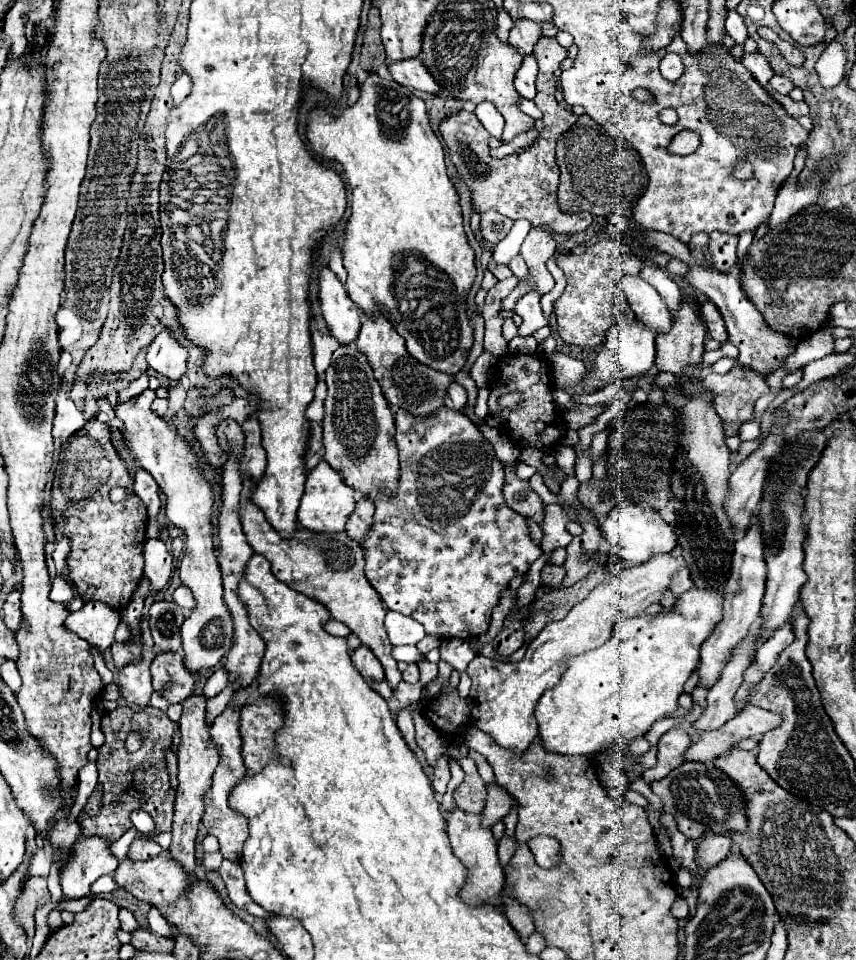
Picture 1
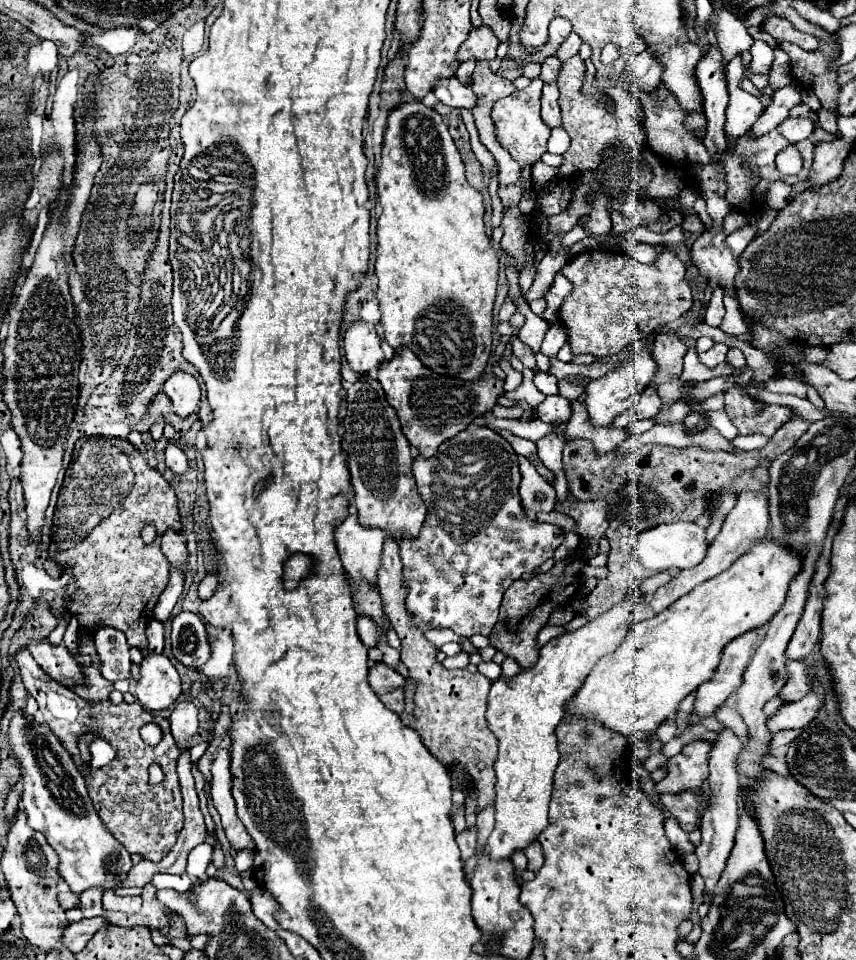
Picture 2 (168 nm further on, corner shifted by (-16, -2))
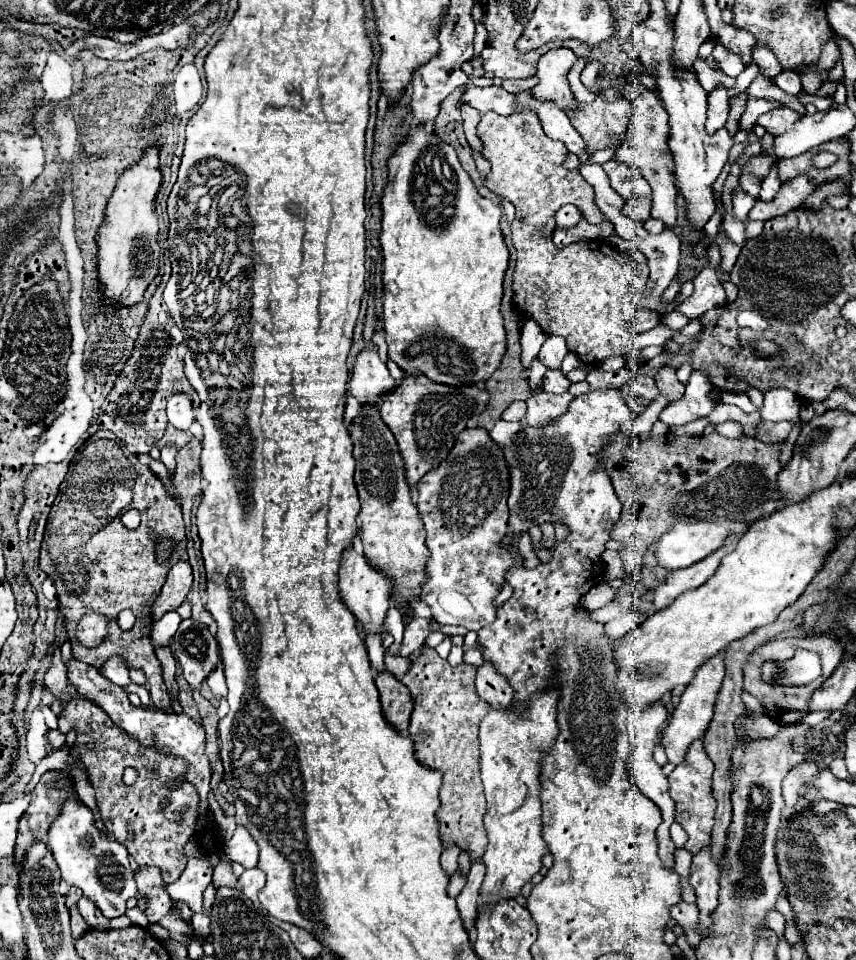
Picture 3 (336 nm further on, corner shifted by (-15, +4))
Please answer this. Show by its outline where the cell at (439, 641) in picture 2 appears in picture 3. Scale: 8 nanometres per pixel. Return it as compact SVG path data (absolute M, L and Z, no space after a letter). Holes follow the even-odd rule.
M415 617L412 621L405 626L403 641L399 650L399 655L402 657L413 654L432 633L431 619Z

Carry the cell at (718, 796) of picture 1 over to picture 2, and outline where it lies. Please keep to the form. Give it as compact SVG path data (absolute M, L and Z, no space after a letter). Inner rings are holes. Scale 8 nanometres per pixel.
M708 783L702 787L696 787L692 791L680 791L680 793L662 793L658 795L660 803L678 819L680 827L684 831L694 831L702 819L702 813L708 809Z

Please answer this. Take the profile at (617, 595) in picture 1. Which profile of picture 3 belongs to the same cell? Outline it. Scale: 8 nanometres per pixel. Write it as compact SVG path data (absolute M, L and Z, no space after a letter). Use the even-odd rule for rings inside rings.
M555 687L549 691L543 691L543 695L535 695L525 711L495 711L489 709L487 717L481 721L479 727L479 741L481 741L481 781L485 785L485 797L487 797L487 813L485 813L485 829L487 829L487 849L483 853L483 863L487 867L483 885L479 889L479 901L481 905L495 905L505 899L515 899L521 893L521 887L531 881L535 873L543 867L541 859L549 851L547 843L541 835L541 799L539 799L539 773L541 773L541 759L547 751L551 751L553 737L559 733L555 715L557 715L557 699L559 693Z

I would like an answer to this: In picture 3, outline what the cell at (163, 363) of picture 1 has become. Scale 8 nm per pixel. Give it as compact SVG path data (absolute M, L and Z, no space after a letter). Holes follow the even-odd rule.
M175 395L171 397L171 401L167 403L167 417L169 423L179 429L179 431L187 431L191 427L191 423L195 421L195 411L193 411L193 403L191 397L183 395Z

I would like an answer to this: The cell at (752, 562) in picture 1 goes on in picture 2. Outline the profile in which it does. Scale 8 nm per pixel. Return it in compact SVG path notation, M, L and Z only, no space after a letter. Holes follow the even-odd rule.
M764 627L746 631L744 635L736 637L722 649L720 665L716 667L712 679L704 681L696 691L694 713L690 717L692 725L698 723L702 717L712 715L714 709L720 707L730 693L736 693L736 689L742 685L742 675L750 663L750 657L762 633Z

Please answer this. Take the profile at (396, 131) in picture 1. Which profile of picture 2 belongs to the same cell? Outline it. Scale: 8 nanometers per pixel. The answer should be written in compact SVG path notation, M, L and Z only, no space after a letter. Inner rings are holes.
M420 99L404 101L396 109L388 113L386 119L386 131L384 131L384 141L382 141L382 151L380 151L380 167L378 167L378 177L376 177L376 187L378 187L378 203L382 205L382 215L378 217L378 245L376 245L376 265L374 273L378 277L378 303L382 311L382 329L384 337L390 343L392 349L400 349L402 345L410 347L416 357L432 371L440 375L452 375L460 377L464 381L478 379L486 367L486 361L492 351L492 305L496 297L496 285L498 285L498 255L492 249L486 233L484 233L484 205L482 205L482 195L466 183L464 177L464 163L460 159L460 153L454 145L454 139L448 133L448 127L444 125L442 117L426 107Z

